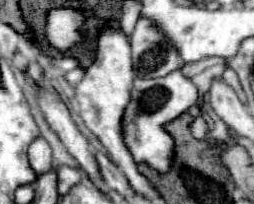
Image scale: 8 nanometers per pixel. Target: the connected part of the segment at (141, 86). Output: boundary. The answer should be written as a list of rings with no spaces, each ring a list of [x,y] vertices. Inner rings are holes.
[[[174,70],[172,74],[164,78],[136,78],[132,100],[124,112],[124,136],[126,144],[136,160],[136,164],[146,162],[158,172],[166,172],[170,168],[170,160],[174,154],[174,142],[168,132],[162,130],[162,126],[180,114],[184,114],[188,108],[196,106],[198,102],[198,90],[192,84],[190,78],[182,74],[182,70]]]

